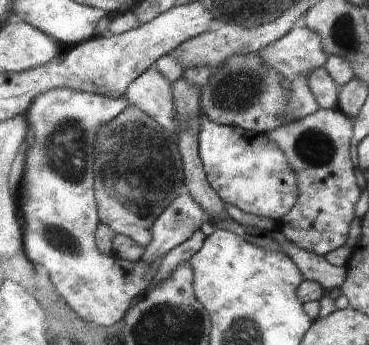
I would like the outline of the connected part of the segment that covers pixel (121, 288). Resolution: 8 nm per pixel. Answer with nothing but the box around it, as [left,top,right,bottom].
[21,87,163,327]

